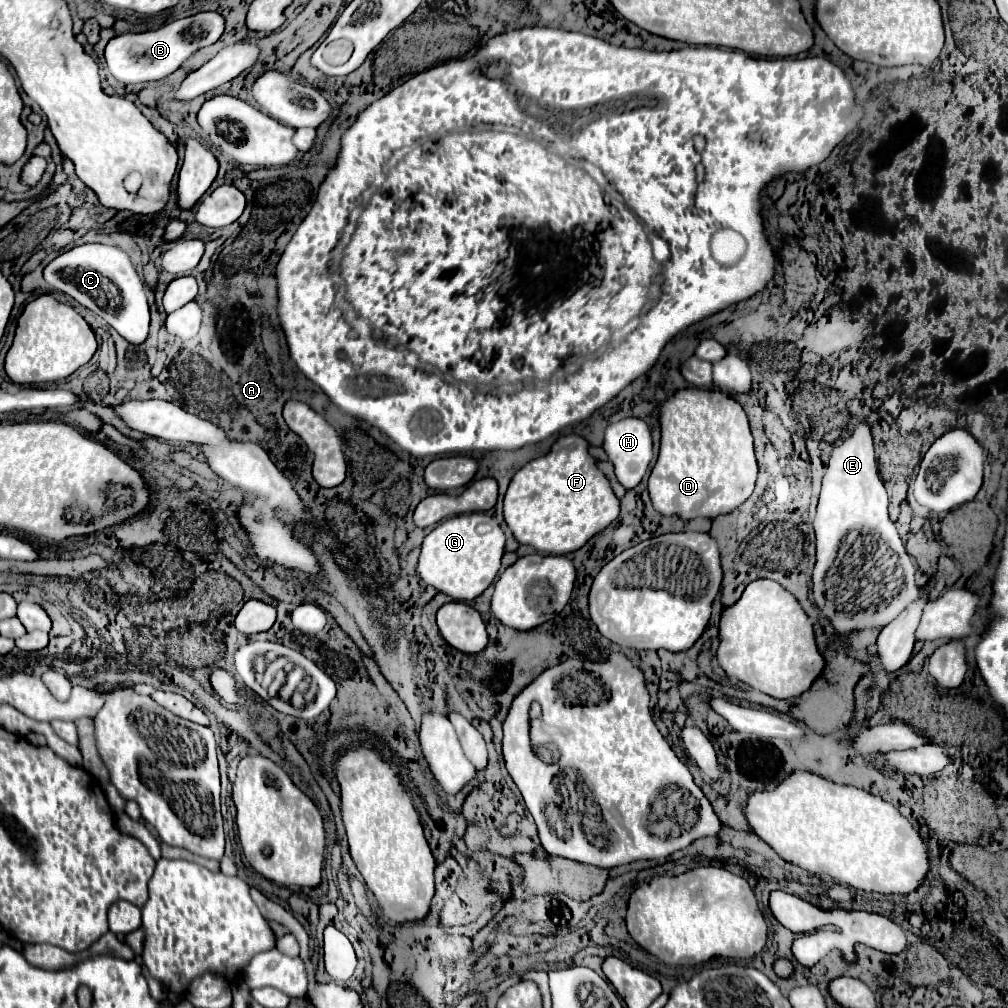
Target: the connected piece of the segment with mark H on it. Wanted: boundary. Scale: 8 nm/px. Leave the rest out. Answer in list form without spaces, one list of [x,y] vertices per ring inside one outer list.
[[[623,418],[605,430],[603,450],[615,466],[617,480],[629,490],[647,472],[653,458],[653,438],[645,420]]]

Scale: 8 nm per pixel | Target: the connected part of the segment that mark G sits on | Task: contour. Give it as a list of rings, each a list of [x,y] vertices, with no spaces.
[[[485,512],[453,516],[425,536],[417,572],[421,580],[433,586],[437,592],[447,594],[453,600],[473,600],[497,576],[503,548],[505,534],[493,516]]]

